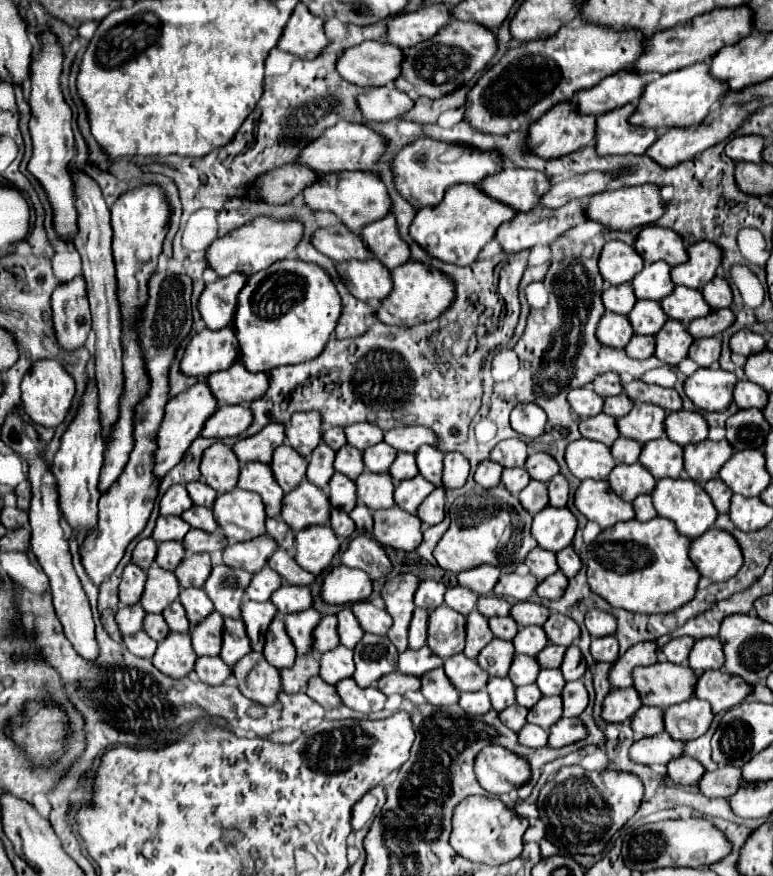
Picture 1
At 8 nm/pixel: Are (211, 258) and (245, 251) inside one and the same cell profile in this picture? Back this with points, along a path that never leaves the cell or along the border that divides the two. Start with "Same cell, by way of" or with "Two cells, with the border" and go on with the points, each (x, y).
Same cell, by way of (229, 248)

